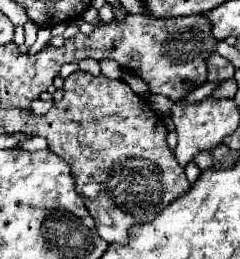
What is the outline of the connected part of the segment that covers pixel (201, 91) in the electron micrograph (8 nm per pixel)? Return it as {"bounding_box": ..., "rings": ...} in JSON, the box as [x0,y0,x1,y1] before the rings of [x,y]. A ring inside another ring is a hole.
{"bounding_box":[177,82,220,103],"rings":[[[205,82],[201,86],[198,86],[195,90],[191,91],[184,99],[177,102],[193,103],[203,100],[207,96],[210,96],[214,89],[216,89],[220,84],[215,84],[212,82]]]}

